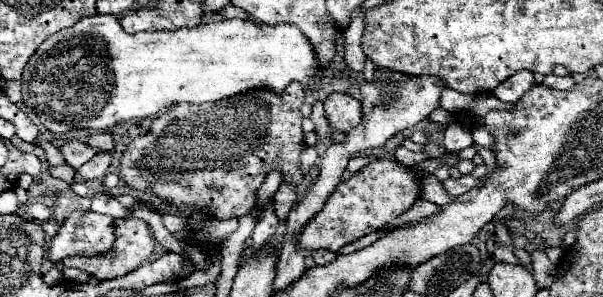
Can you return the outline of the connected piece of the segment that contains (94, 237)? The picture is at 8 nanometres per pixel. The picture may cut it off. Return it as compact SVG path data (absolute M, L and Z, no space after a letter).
M93 210L73 212L51 240L49 258L61 262L65 256L87 254L99 256L111 250L115 242L113 222L109 216L99 216Z

